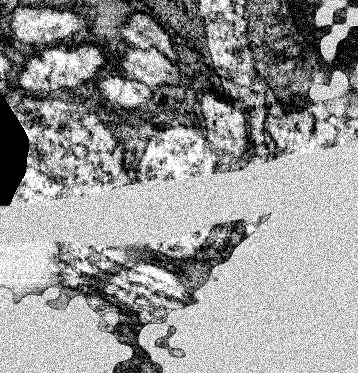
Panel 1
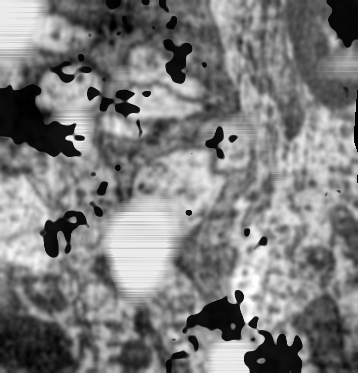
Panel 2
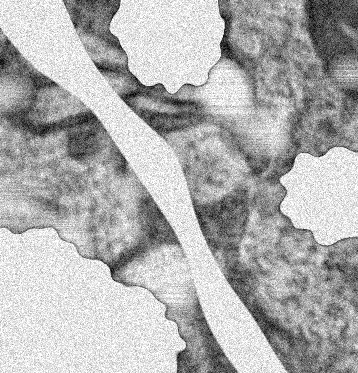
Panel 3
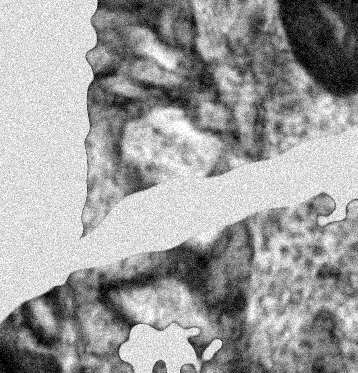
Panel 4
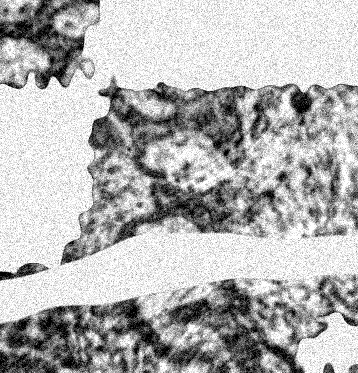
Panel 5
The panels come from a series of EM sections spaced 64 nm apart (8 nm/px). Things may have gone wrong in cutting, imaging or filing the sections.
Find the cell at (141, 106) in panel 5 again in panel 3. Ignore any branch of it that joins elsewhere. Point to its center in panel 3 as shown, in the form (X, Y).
(154, 105)

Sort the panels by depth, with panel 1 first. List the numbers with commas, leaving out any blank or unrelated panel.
1, 2, 4, 3, 5

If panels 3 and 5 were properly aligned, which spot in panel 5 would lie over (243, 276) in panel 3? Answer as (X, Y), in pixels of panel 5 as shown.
(237, 301)

